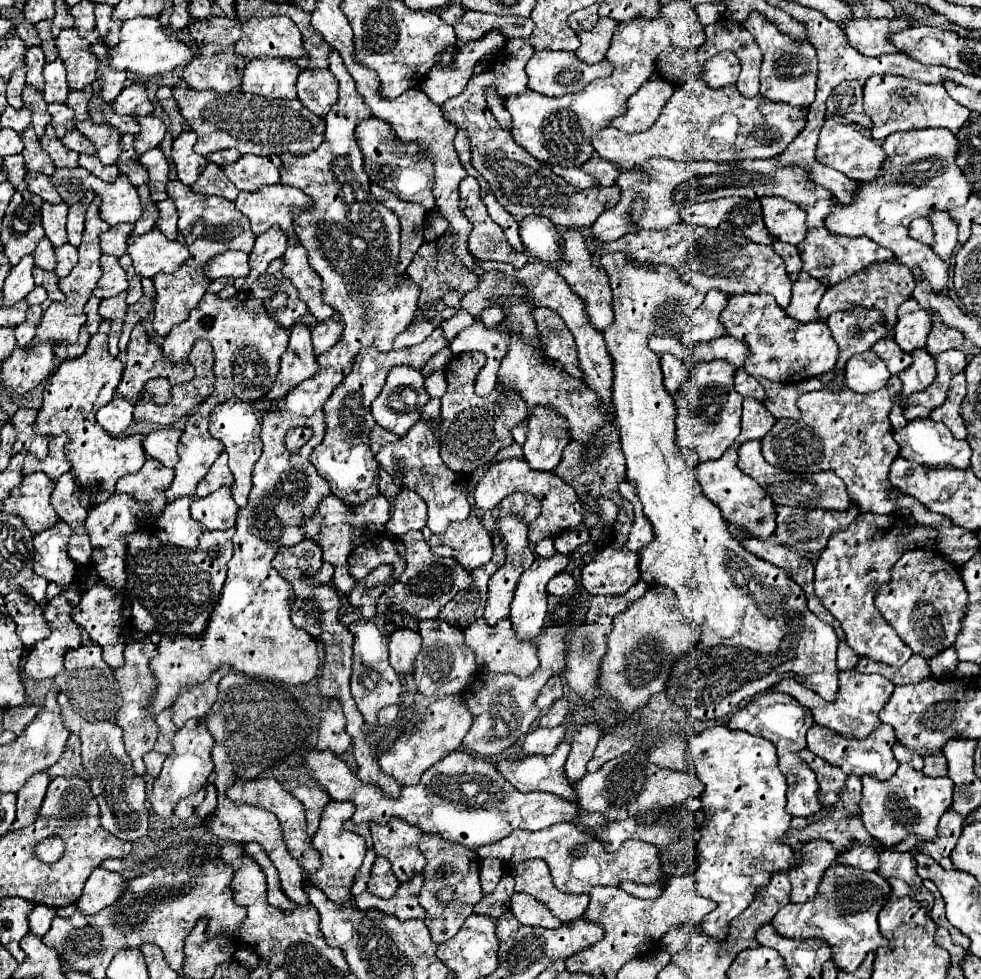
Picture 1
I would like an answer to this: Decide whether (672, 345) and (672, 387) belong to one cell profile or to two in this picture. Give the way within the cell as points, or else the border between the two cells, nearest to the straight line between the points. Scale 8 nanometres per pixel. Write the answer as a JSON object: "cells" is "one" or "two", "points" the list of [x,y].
{"cells":"two","points":[[660,357],[669,353],[673,356],[676,356],[677,358],[680,358],[682,361],[684,361],[684,363],[687,364]]}

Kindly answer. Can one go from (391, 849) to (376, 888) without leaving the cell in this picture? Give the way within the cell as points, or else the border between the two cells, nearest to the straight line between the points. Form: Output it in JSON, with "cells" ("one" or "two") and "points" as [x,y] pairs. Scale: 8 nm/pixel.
{"cells":"two","points":[[377,856],[382,856],[391,863],[393,874],[397,877],[397,880],[400,883]]}

